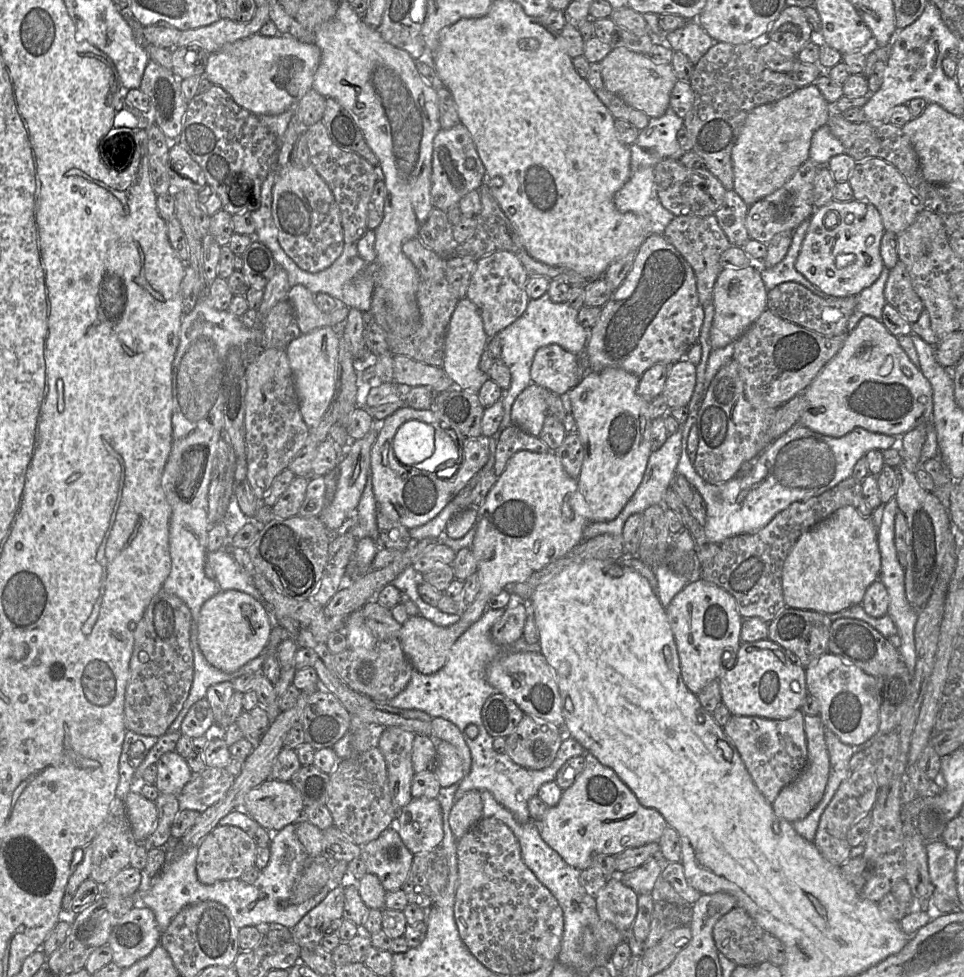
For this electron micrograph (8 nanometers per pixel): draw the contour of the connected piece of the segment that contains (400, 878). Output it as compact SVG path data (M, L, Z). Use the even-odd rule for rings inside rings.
M395 824L376 839L361 846L360 858L367 871L375 874L386 891L401 889L414 854L405 846Z

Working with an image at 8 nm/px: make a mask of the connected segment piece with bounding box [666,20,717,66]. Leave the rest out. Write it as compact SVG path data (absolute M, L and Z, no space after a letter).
M689 20L682 28L670 31L666 37L673 51L684 53L695 66L715 41L697 20Z

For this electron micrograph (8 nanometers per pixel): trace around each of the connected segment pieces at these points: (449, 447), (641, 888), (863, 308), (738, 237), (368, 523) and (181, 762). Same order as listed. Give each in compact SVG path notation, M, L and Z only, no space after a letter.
M439 424L430 425L433 426L435 433L434 453L428 459L412 465L411 467L437 473L438 471L443 471L458 464L461 458L461 450L456 441L454 441Z
M654 856L641 866L616 876L625 886L633 889L637 895L651 894L660 878L664 863L660 856Z
M884 267L880 277L870 287L857 295L855 310L848 321L848 332L855 329L865 316L882 320L883 308L886 304L884 289L888 275L889 270Z
M726 190L723 202L715 211L719 226L731 245L743 247L750 239L745 226L749 206L733 190Z
M370 468L356 510L357 522L348 532L351 532L357 541L364 537L369 537L377 544L378 528L376 524L376 514L378 506L373 495Z
M176 751L164 753L158 762L155 786L161 794L179 796L193 776L186 759Z

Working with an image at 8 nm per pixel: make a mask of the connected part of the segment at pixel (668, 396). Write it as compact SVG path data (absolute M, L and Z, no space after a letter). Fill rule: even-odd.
M681 359L668 367L662 392L670 409L685 407L691 400L696 384L696 366Z

